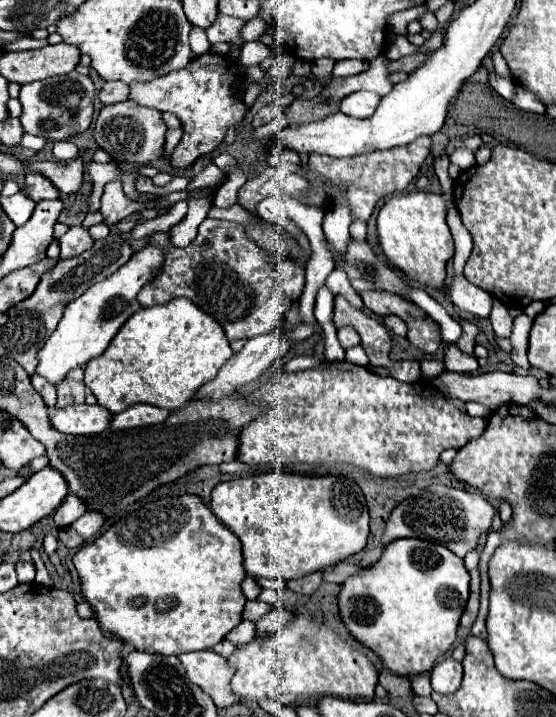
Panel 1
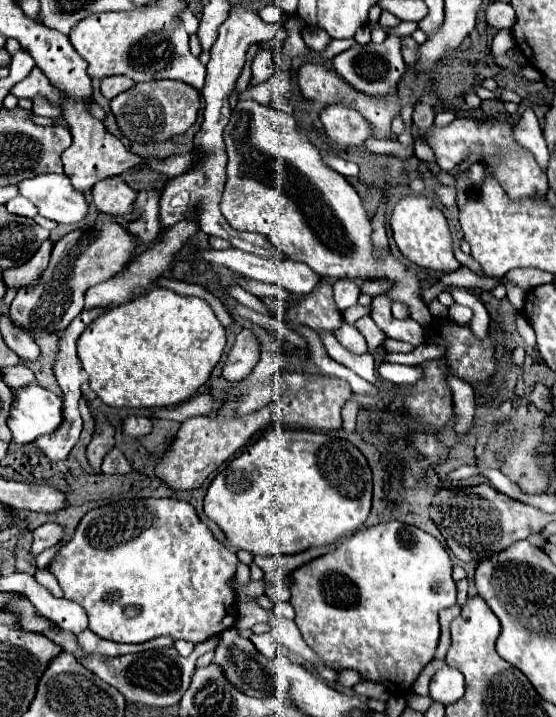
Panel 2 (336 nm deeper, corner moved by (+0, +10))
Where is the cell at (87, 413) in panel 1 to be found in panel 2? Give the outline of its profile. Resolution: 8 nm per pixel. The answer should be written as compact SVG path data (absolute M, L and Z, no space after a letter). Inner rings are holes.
M28 384L12 390L12 412L8 428L12 430L12 442L30 444L38 436L54 432L62 422L62 400L50 390L38 384Z

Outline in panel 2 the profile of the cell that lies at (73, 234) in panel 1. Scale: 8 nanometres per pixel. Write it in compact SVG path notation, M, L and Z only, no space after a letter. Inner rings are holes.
M46 240L38 252L32 256L32 260L28 260L26 264L22 264L20 268L10 268L4 270L4 284L6 288L22 288L28 286L30 282L38 280L40 274L46 270L48 260L50 260L50 252L52 252L52 242Z

